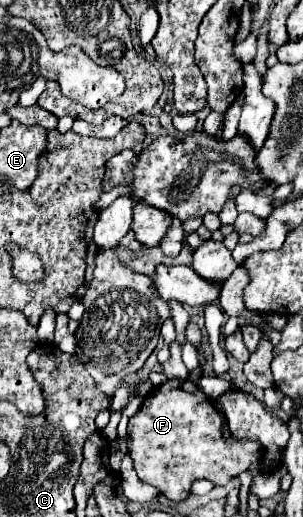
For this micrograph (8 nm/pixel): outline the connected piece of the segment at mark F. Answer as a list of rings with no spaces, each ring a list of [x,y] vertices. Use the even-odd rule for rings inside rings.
[[[169,379],[155,387],[129,419],[129,455],[137,477],[171,501],[185,501],[195,479],[227,479],[248,470],[261,457],[257,441],[221,439],[221,415],[189,379]]]

